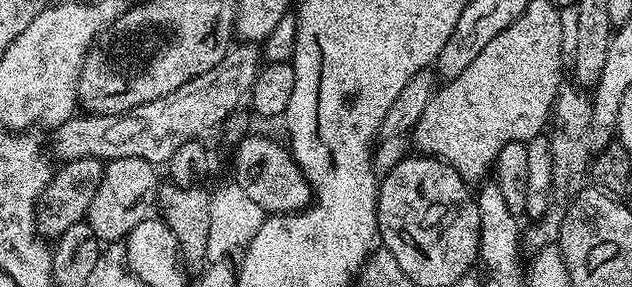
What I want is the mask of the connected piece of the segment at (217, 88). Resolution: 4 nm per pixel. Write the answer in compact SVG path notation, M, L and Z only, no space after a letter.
M240 41L232 45L221 64L213 64L209 72L191 78L181 88L169 92L169 96L149 100L124 114L83 112L65 120L54 129L51 142L49 138L50 153L59 157L60 163L97 158L106 164L137 156L153 164L165 164L181 144L202 139L202 134L214 126L222 127L230 114L244 105L264 62L262 49L256 43Z

